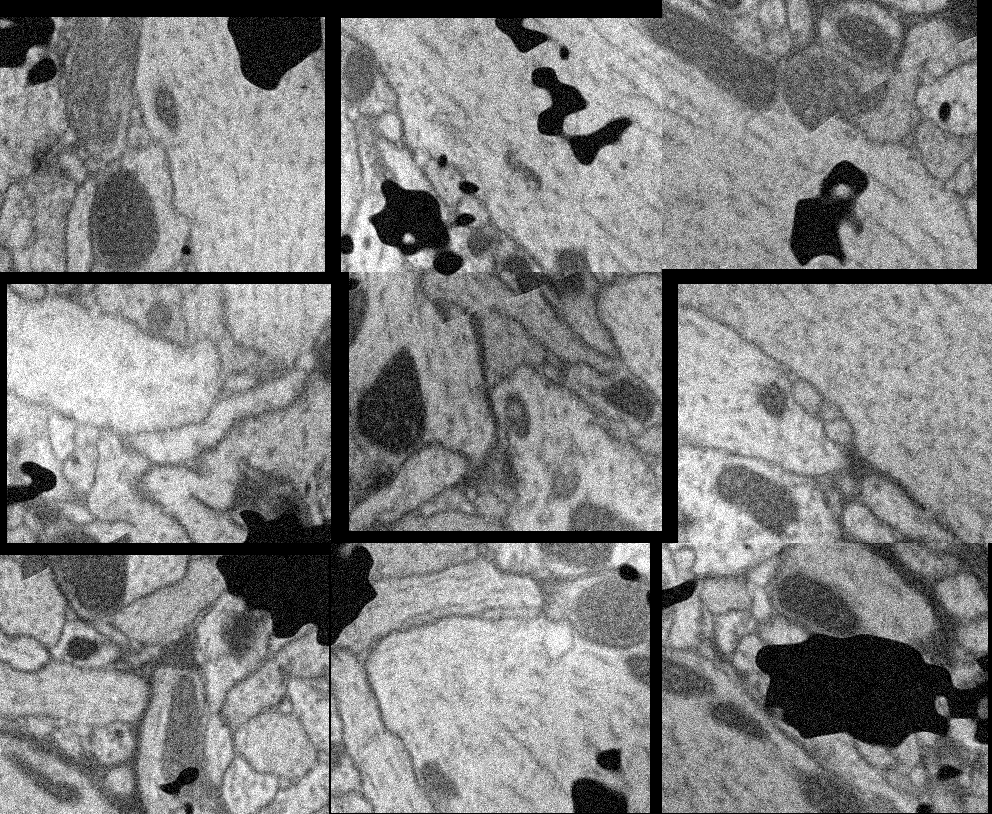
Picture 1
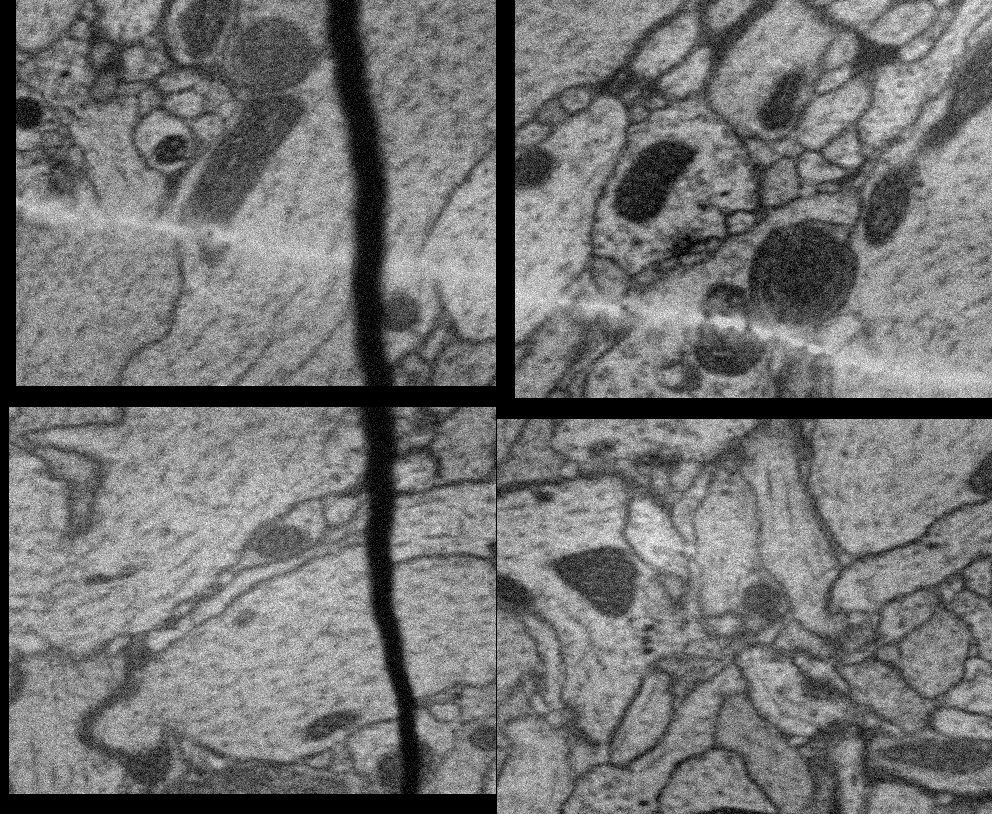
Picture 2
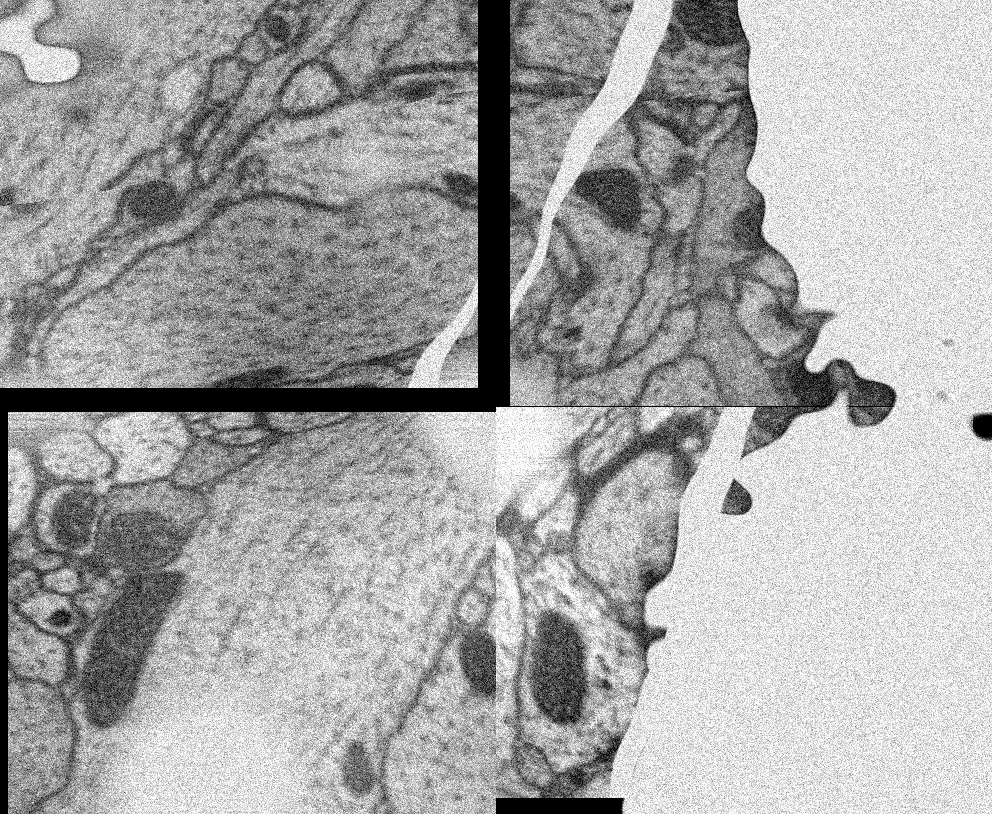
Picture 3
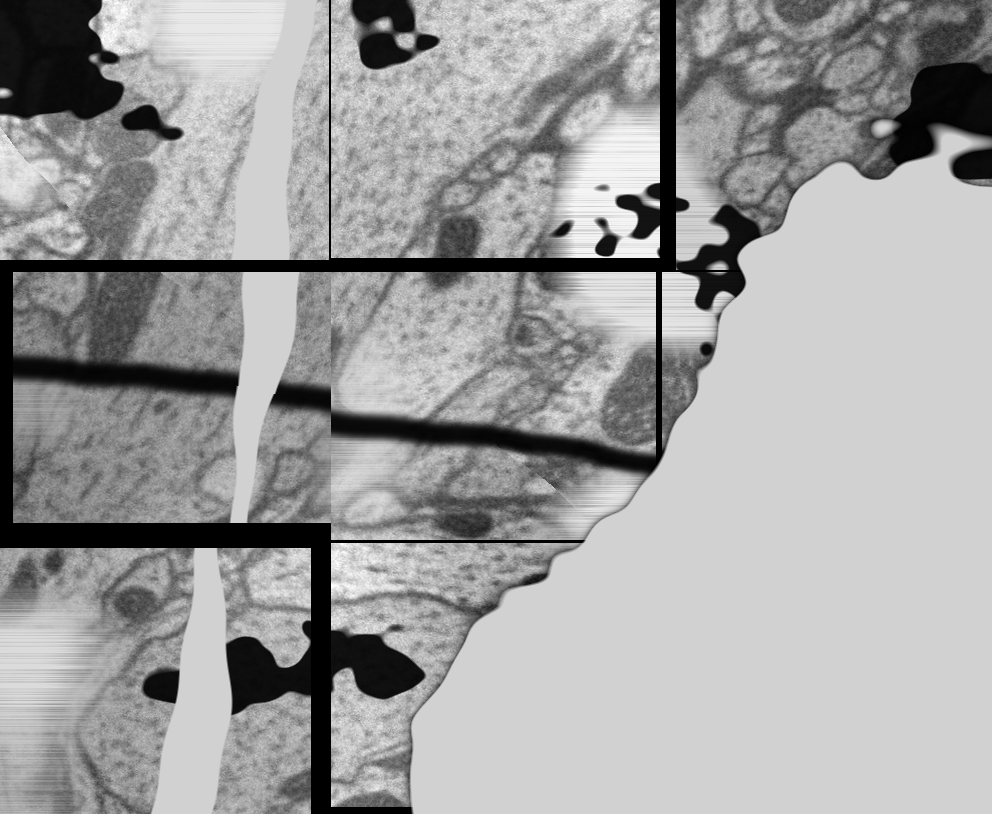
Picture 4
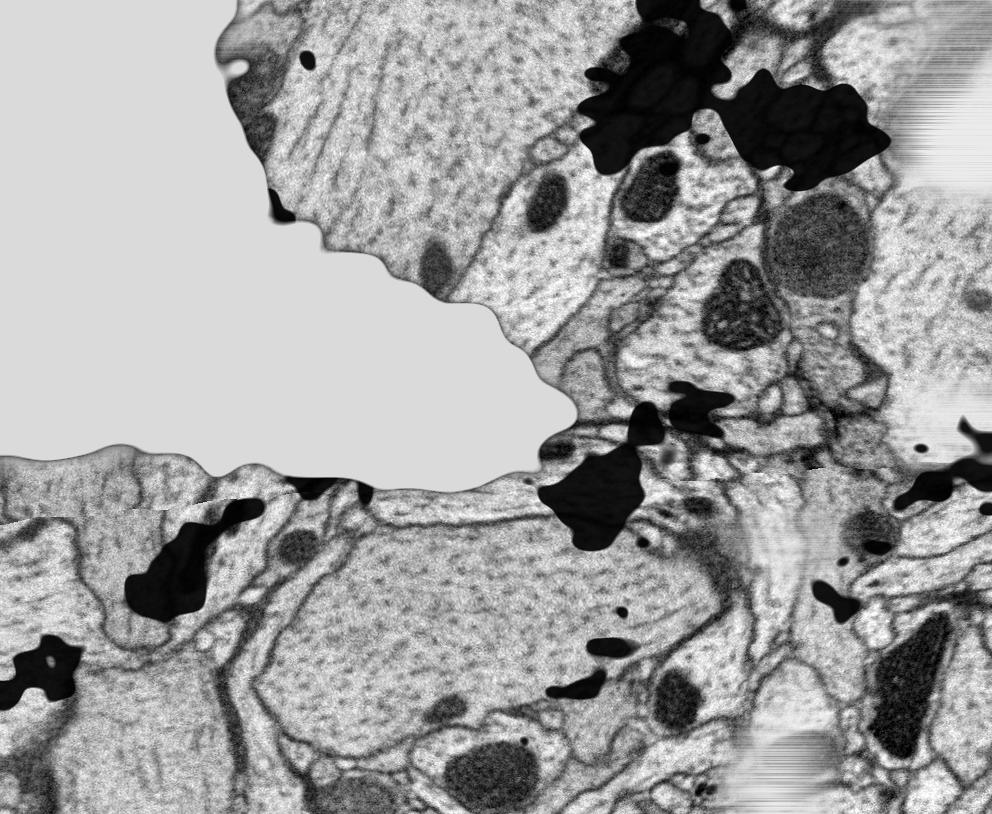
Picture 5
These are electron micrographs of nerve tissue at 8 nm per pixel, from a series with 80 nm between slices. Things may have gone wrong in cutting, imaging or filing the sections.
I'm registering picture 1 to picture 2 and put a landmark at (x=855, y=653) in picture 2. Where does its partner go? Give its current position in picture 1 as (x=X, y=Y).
(x=286, y=675)

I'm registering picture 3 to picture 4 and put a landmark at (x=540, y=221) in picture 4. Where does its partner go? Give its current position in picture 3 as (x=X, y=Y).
(x=517, y=632)

